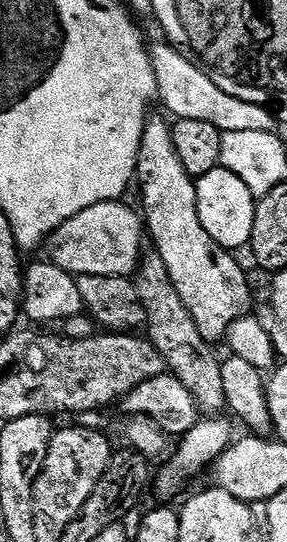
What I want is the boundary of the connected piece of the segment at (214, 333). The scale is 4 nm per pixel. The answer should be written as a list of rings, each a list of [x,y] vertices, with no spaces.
[[[148,117],[139,149],[137,186],[139,182],[139,190],[143,193],[141,214],[145,219],[145,230],[150,241],[151,238],[155,241],[154,249],[161,260],[165,260],[173,288],[177,288],[177,296],[181,296],[185,308],[189,308],[197,332],[201,332],[209,343],[222,343],[227,329],[239,318],[248,317],[251,286],[247,283],[246,272],[235,259],[238,257],[205,232],[197,212],[196,179],[185,172],[185,164],[173,146],[172,123],[163,118]]]

